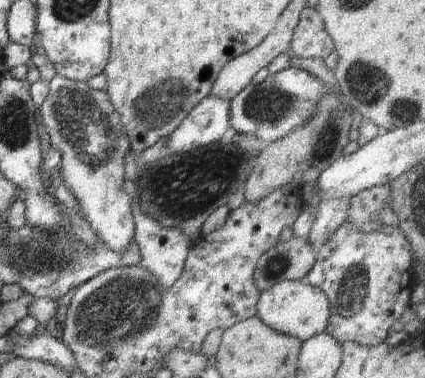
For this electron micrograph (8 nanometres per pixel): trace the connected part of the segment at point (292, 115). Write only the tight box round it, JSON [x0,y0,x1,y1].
[229,67,329,144]

